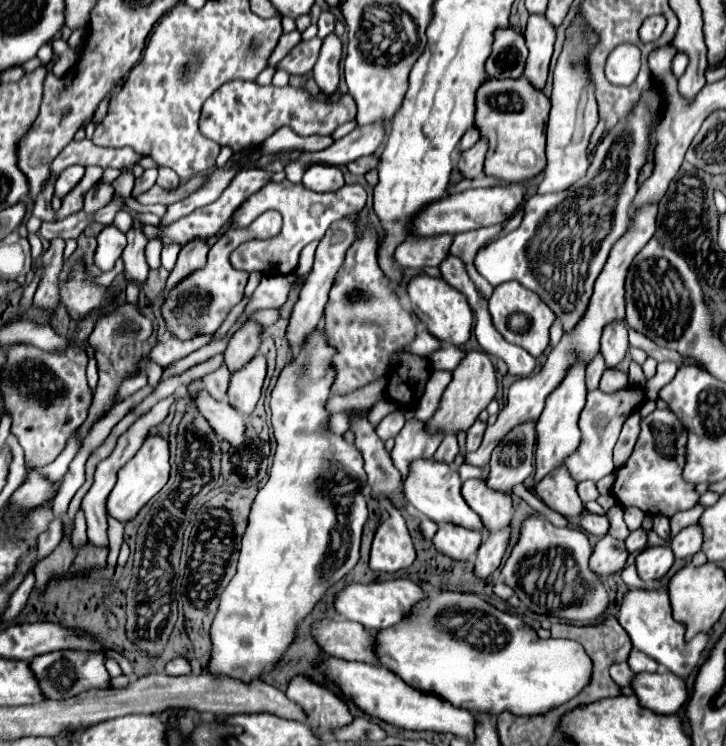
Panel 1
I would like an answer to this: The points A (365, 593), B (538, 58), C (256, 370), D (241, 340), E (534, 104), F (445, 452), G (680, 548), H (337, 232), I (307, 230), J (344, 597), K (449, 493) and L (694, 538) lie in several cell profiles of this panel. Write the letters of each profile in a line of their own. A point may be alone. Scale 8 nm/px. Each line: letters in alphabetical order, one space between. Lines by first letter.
A J
B
C
D
E
F
G L
H
I
K

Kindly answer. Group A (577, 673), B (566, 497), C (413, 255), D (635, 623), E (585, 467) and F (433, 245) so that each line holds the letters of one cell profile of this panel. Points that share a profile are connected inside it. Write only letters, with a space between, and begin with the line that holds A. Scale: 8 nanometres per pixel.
A
B
C F
D
E

